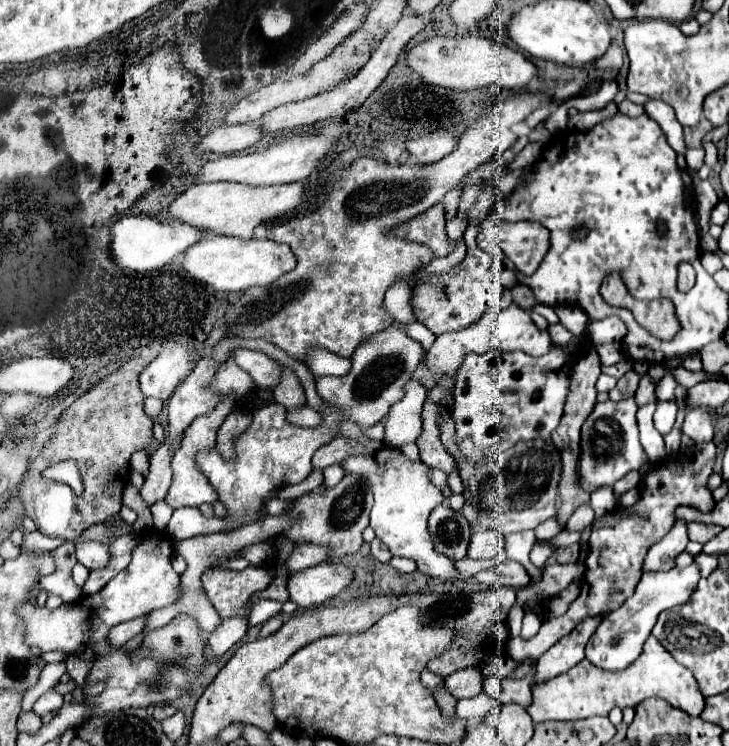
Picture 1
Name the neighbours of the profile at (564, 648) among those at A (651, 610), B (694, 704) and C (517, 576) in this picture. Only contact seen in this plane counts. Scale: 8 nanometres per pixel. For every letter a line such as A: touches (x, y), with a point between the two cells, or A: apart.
A: touches (590, 638)
B: touches (560, 674)
C: apart

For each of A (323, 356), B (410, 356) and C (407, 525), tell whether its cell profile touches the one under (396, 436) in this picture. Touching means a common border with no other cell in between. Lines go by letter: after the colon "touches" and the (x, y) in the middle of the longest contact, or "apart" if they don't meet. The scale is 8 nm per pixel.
A: apart
B: touches (400, 398)
C: touches (390, 446)

